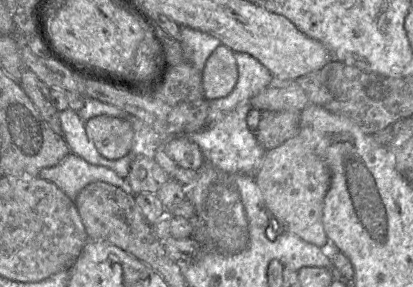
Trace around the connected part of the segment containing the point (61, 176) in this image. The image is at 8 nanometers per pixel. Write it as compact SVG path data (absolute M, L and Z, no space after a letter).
M69 153L61 163L42 169L38 177L53 182L73 201L87 184L95 181L127 188L126 180L111 169L90 164L74 153Z

